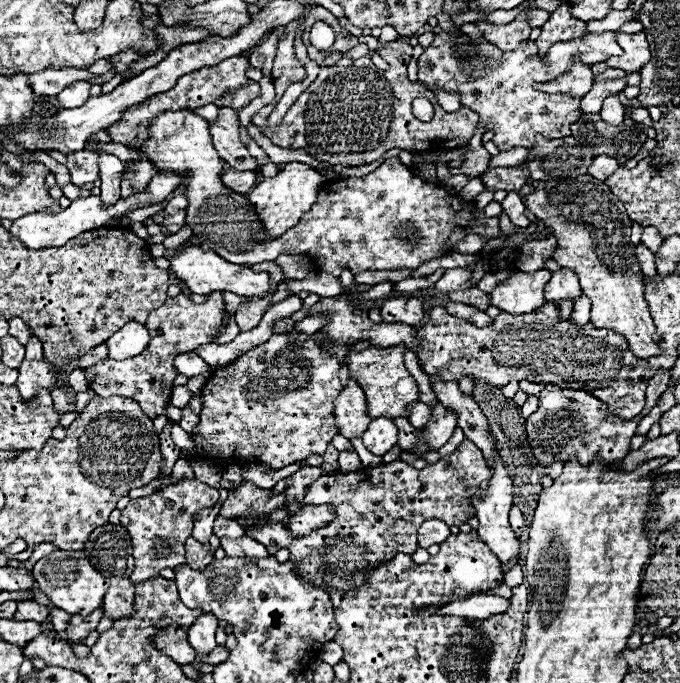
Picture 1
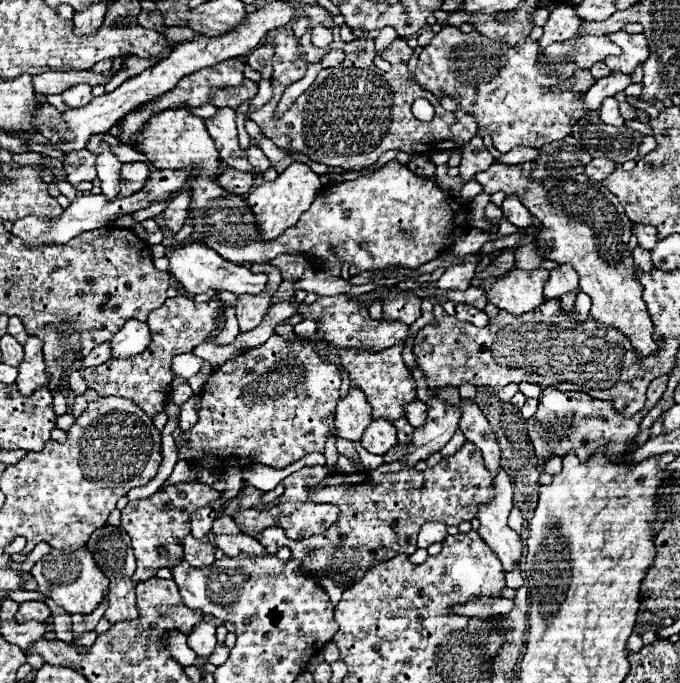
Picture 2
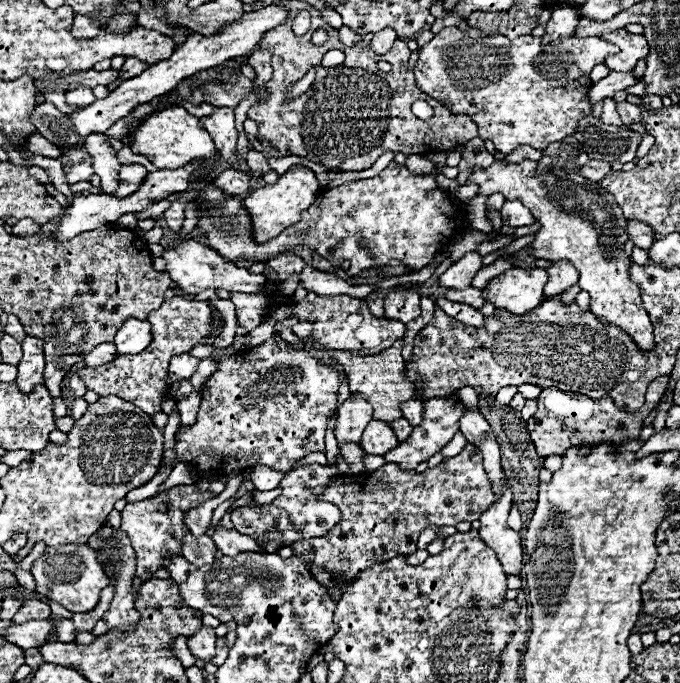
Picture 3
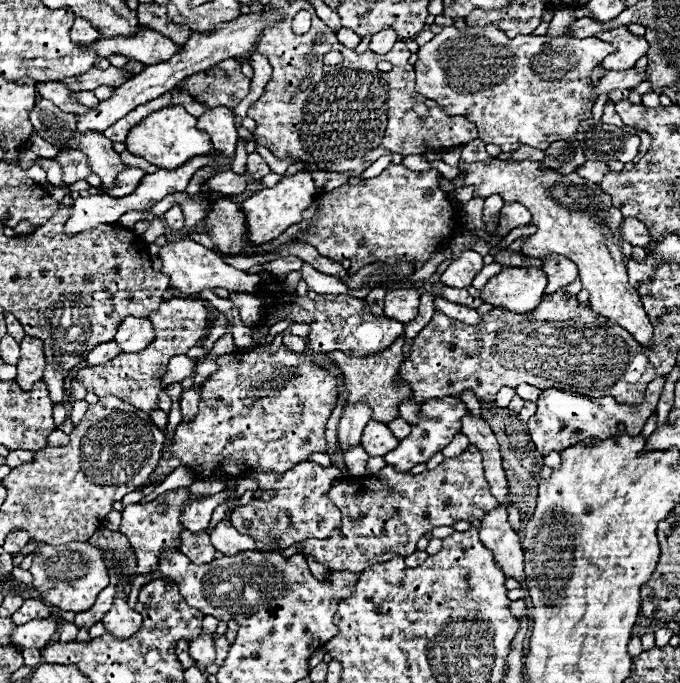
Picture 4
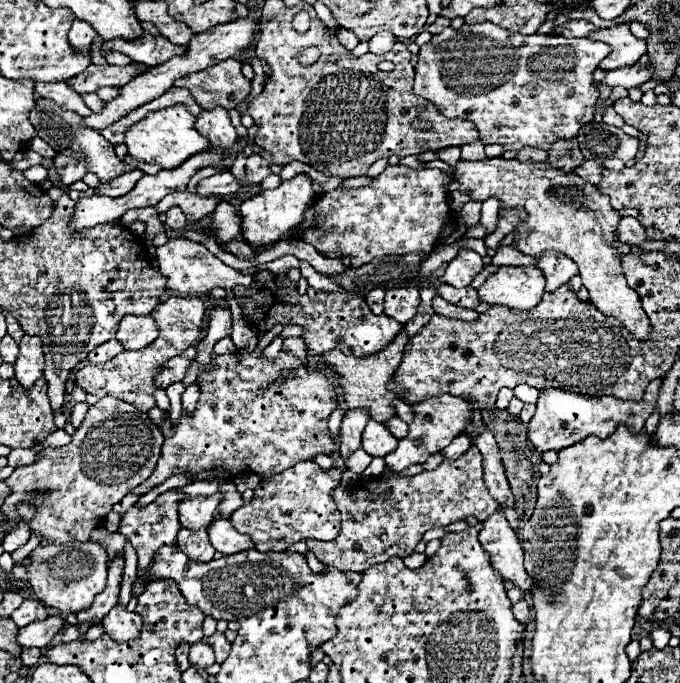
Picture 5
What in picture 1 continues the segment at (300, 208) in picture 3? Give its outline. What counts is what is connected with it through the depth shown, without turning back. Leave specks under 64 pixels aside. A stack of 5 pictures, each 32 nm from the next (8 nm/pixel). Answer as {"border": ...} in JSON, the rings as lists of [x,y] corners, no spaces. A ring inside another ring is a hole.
{"border":[[[290,162],[274,178],[264,178],[256,188],[252,188],[252,192],[248,192],[248,198],[252,200],[260,220],[264,220],[264,228],[268,228],[268,234],[280,236],[284,230],[296,226],[300,218],[308,212],[308,208],[312,208],[320,188],[322,188],[320,172],[316,172],[308,164]]]}

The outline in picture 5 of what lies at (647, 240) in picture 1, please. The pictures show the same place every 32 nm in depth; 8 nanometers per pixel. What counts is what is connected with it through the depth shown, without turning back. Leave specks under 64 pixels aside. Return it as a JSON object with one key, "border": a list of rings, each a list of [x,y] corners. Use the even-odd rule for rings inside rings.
{"border":[[[626,216],[620,220],[618,224],[618,236],[620,236],[620,242],[626,242],[626,244],[634,244],[634,246],[640,246],[642,242],[646,242],[646,230],[644,226],[632,218],[632,216]]]}

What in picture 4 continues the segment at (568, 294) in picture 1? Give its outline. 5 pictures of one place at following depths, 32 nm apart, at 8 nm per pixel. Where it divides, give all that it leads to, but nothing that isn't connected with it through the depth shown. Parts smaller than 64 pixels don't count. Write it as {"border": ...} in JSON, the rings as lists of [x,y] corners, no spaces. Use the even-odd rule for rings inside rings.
{"border":[[[562,256],[556,258],[544,258],[544,266],[542,270],[548,276],[548,284],[546,284],[546,294],[554,294],[566,286],[570,286],[576,278],[578,278],[578,268],[576,264],[572,264],[570,260],[564,260]]]}

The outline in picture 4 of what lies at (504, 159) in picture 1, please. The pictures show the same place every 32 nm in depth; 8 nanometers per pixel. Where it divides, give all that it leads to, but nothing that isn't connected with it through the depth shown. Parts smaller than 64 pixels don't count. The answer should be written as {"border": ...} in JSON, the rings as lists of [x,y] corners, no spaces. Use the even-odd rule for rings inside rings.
{"border":[[[530,146],[518,148],[518,150],[510,156],[510,160],[536,160],[536,162],[540,162],[542,158],[544,158],[544,152],[542,152],[542,150],[532,150]]]}

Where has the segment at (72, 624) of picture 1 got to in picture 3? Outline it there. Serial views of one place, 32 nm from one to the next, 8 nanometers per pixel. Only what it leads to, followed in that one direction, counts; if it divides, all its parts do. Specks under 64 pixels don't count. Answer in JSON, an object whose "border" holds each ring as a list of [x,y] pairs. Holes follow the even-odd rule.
{"border":[[[112,584],[110,588],[104,588],[102,596],[100,596],[100,604],[96,604],[96,608],[88,614],[74,614],[72,616],[72,622],[74,622],[74,628],[76,628],[76,634],[82,632],[82,630],[92,630],[96,626],[96,622],[104,616],[104,612],[108,610],[108,600],[112,600]]]}

